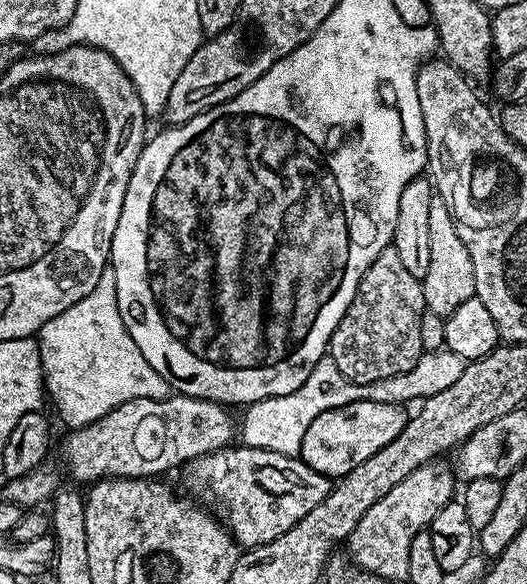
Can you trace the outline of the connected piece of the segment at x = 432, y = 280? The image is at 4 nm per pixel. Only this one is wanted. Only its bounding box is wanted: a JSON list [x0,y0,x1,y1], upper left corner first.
[420,196,476,319]

